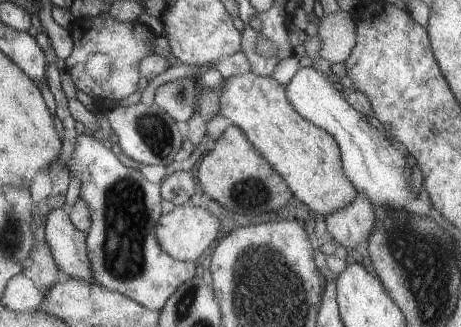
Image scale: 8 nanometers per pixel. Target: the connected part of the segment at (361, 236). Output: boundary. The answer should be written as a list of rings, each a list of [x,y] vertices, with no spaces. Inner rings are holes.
[[[358,192],[348,206],[325,217],[327,234],[346,250],[363,249],[374,230],[375,221],[371,202]]]

